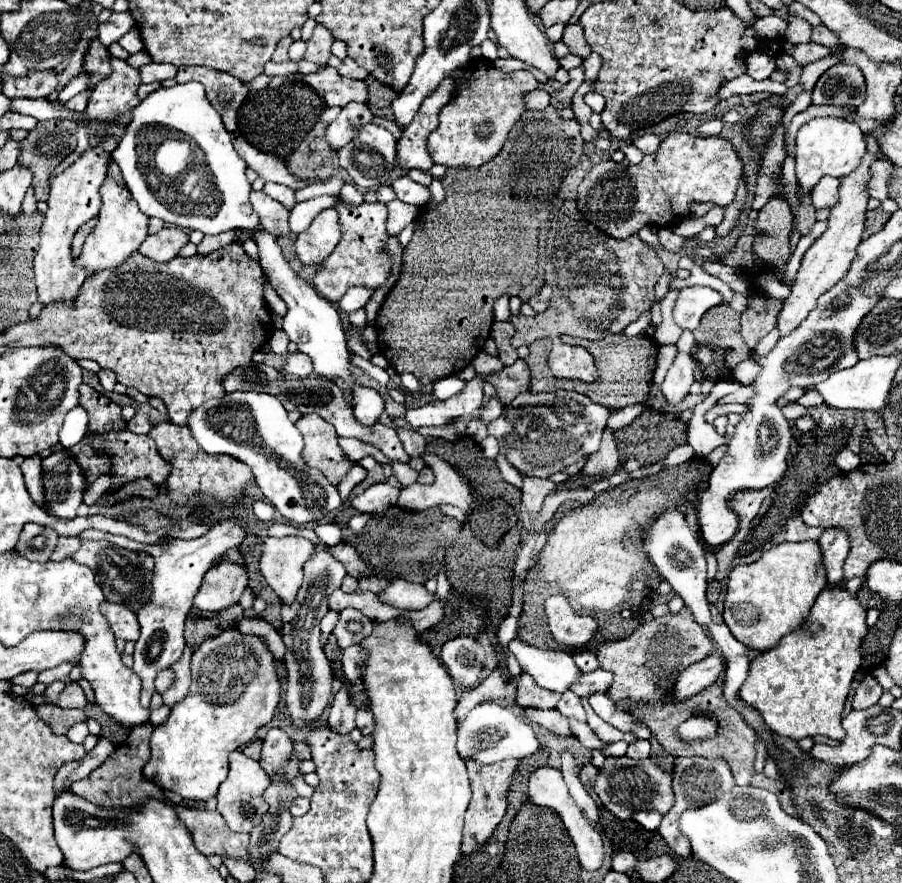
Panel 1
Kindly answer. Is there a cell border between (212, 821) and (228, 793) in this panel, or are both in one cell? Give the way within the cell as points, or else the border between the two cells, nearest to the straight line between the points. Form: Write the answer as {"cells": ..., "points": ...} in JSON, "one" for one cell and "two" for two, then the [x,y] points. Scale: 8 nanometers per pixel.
{"cells":"two","points":[[216,810],[221,813],[231,831],[250,834]]}

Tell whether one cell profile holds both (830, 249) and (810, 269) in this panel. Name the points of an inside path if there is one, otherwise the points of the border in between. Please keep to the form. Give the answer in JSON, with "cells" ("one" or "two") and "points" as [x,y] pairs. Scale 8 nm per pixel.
{"cells":"one","points":[[821,260]]}

